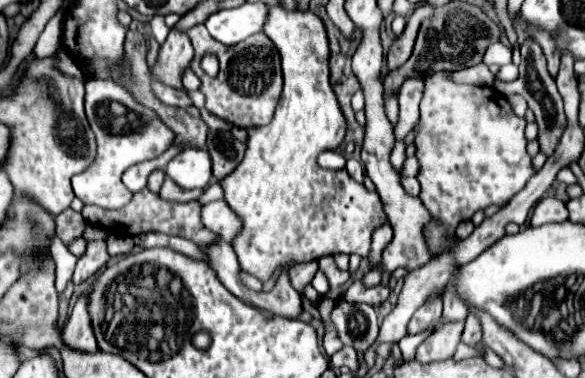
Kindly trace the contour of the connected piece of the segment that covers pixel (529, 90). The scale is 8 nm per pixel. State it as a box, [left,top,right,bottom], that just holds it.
[494,37,566,155]

